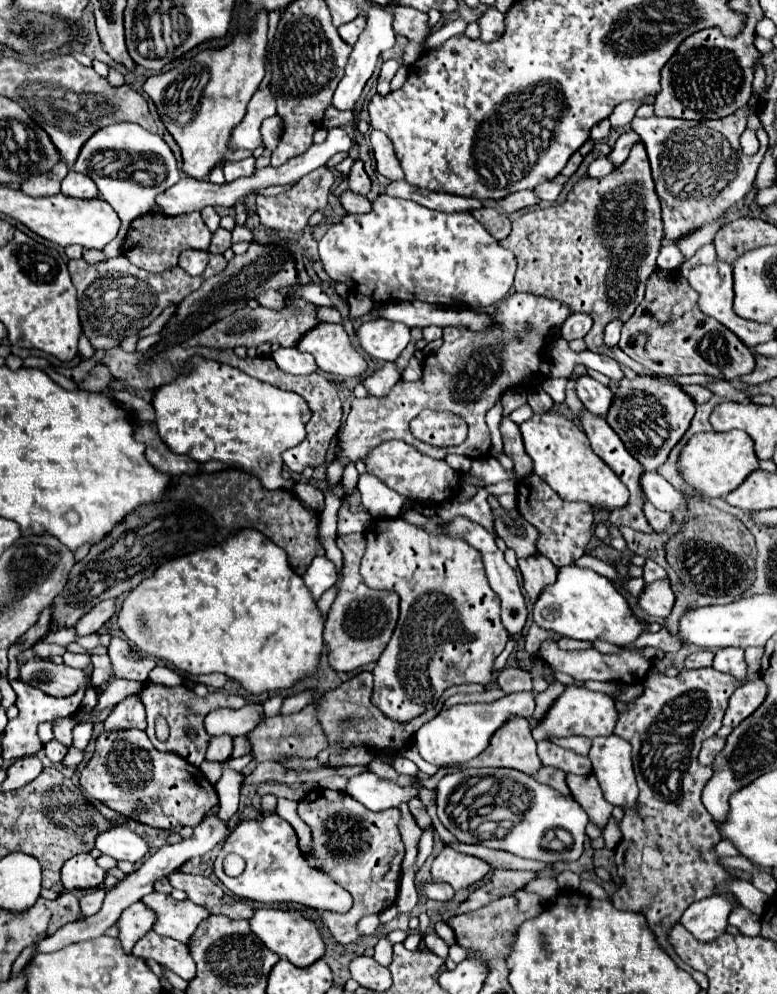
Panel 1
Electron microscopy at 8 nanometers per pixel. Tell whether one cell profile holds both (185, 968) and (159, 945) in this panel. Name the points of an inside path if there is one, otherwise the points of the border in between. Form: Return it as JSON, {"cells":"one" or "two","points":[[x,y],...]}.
{"cells":"one","points":[[173,959]]}

